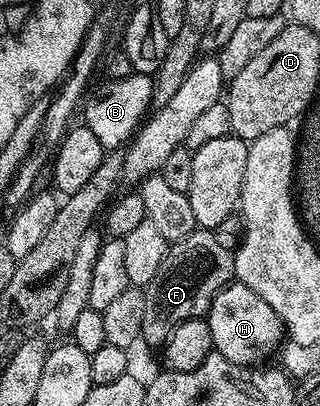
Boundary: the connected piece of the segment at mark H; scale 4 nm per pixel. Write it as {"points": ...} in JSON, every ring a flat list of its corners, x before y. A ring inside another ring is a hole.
{"points":[[239,280,229,282,216,293,206,317,213,351,230,360,230,364,250,366,259,363,259,358,268,358,271,354,273,357,286,338,284,324,274,308]]}

